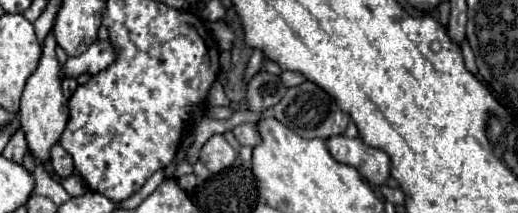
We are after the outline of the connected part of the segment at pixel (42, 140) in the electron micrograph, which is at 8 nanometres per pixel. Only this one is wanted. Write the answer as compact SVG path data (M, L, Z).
M47 35L39 67L27 79L27 85L25 85L25 91L21 97L21 109L19 109L19 121L21 121L21 129L25 131L29 153L37 161L41 161L43 165L49 163L49 151L51 151L53 143L61 141L61 135L65 131L65 123L69 121L67 99L61 93L61 81L59 81L59 67L61 65L55 57L55 47L57 47L55 37Z

